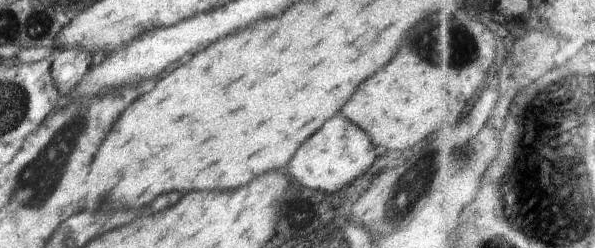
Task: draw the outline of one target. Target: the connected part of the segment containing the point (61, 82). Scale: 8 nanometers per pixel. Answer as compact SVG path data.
M78 48L56 52L51 60L51 75L60 97L70 95L85 78L91 57L92 53Z

